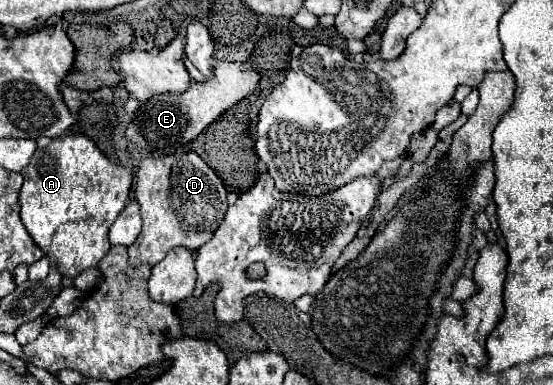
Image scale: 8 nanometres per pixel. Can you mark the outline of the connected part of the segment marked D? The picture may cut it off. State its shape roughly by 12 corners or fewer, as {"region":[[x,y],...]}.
{"region":[[195,152],[141,160],[133,268],[195,252],[227,210]]}

